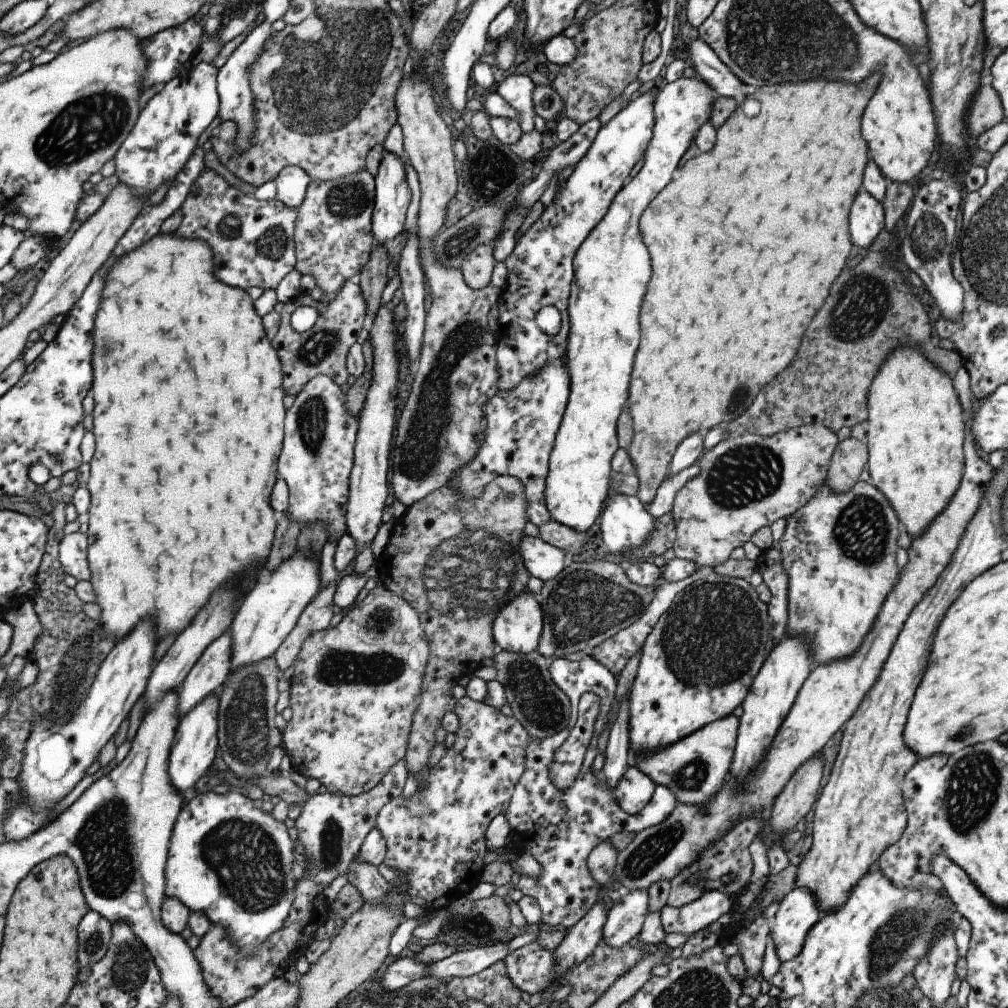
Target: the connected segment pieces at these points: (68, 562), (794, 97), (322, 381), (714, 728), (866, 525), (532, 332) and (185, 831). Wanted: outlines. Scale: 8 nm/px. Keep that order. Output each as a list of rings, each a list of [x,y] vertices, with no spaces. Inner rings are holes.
[[[69,533],[62,537],[58,544],[57,560],[65,574],[69,574],[75,580],[90,580],[90,572],[86,561],[87,548],[86,535]]]
[[[865,74],[861,76],[863,82],[859,84],[845,84],[845,82],[829,82],[829,80],[809,80],[809,82],[787,82],[787,84],[775,84],[765,85],[762,87],[753,88],[743,100],[757,100],[759,102],[759,112],[757,116],[747,116],[743,114],[742,105],[736,105],[736,109],[729,115],[729,118],[717,128],[715,135],[715,144],[709,152],[701,154],[701,156],[695,156],[685,162],[679,172],[677,172],[677,178],[673,182],[666,184],[657,198],[647,205],[647,208],[641,213],[640,219],[638,220],[638,227],[640,230],[642,243],[645,244],[647,252],[649,252],[649,258],[651,258],[651,280],[649,280],[649,286],[647,286],[647,294],[643,298],[643,304],[641,304],[641,312],[639,312],[639,328],[641,328],[641,338],[639,338],[639,350],[635,352],[635,372],[633,368],[630,372],[629,382],[628,382],[628,397],[629,406],[627,406],[629,416],[632,420],[633,434],[629,443],[629,448],[627,448],[626,453],[630,458],[630,461],[634,466],[634,474],[638,478],[638,490],[636,497],[642,502],[642,504],[647,504],[656,493],[657,487],[662,483],[662,480],[667,477],[667,468],[670,463],[672,454],[675,452],[676,446],[689,435],[697,432],[697,430],[709,430],[716,426],[724,423],[731,422],[734,418],[737,418],[742,412],[750,405],[750,402],[755,398],[758,390],[761,386],[765,386],[769,380],[773,380],[777,374],[781,373],[784,368],[787,368],[789,360],[792,361],[795,350],[797,350],[797,344],[799,344],[799,338],[801,334],[805,332],[805,326],[809,324],[809,320],[813,318],[813,314],[821,308],[825,296],[829,294],[829,286],[831,282],[837,278],[837,274],[841,272],[841,268],[845,266],[845,260],[853,248],[851,240],[849,240],[849,232],[847,232],[847,210],[855,198],[855,192],[861,188],[861,172],[867,164],[867,144],[863,142],[861,134],[859,134],[859,118],[861,118],[861,112],[867,104],[867,100],[871,98],[875,86],[877,86],[877,74],[869,76],[869,80],[865,80]]]
[[[317,375],[308,380],[285,411],[285,436],[277,460],[277,472],[289,488],[285,514],[291,520],[299,521],[302,526],[311,521],[325,521],[328,537],[336,534],[339,538],[346,530],[344,512],[348,499],[348,478],[352,467],[355,435],[358,429],[356,418],[349,416],[344,410],[344,394],[338,384],[325,375]]]
[[[732,713],[718,718],[699,730],[681,738],[672,745],[635,756],[629,754],[629,762],[655,784],[668,788],[678,803],[704,805],[717,792],[728,774],[735,746],[738,718]]]
[[[861,478],[848,491],[839,494],[833,492],[826,484],[821,485],[800,509],[797,509],[785,519],[784,532],[778,542],[782,570],[788,578],[786,630],[790,635],[801,635],[808,642],[808,649],[812,652],[812,661],[815,662],[815,665],[850,655],[853,651],[856,651],[865,634],[872,628],[873,619],[898,575],[899,568],[895,568],[895,560],[893,560],[893,554],[897,550],[897,544],[895,544],[897,532],[899,532],[897,516],[891,510],[891,506],[887,504],[887,500],[883,498],[883,494],[868,481],[863,481]]]
[[[644,88],[631,97],[628,105],[625,105],[605,126],[600,126],[591,141],[585,154],[574,164],[570,176],[556,184],[554,196],[548,206],[544,206],[540,216],[523,232],[516,240],[511,254],[504,260],[507,269],[505,286],[498,296],[497,324],[494,332],[496,344],[496,371],[497,391],[515,389],[526,377],[537,373],[553,360],[562,360],[566,347],[568,333],[568,298],[573,280],[572,258],[585,240],[585,237],[595,228],[595,225],[607,212],[611,201],[618,190],[623,186],[625,178],[629,176],[633,164],[644,153],[647,143],[652,135],[653,96]],[[543,306],[555,306],[560,314],[560,329],[555,335],[542,333],[534,324],[534,314]]]
[[[211,791],[201,794],[191,794],[177,813],[171,836],[168,840],[168,853],[164,866],[164,893],[165,897],[180,900],[189,910],[206,914],[211,925],[221,925],[230,936],[230,941],[242,953],[252,953],[259,943],[262,943],[271,933],[274,933],[283,923],[289,912],[293,900],[292,890],[294,878],[291,875],[291,863],[294,850],[291,849],[293,832],[286,828],[281,821],[274,820],[270,814],[264,814],[258,808],[253,808],[251,800],[237,792],[227,791],[225,794],[214,794]]]

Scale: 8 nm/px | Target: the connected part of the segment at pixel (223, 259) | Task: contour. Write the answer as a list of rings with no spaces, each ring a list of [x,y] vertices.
[[[205,167],[190,184],[190,189],[180,208],[182,220],[174,235],[201,239],[208,242],[212,250],[215,276],[232,287],[245,290],[250,286],[258,286],[274,290],[279,281],[295,266],[294,226],[296,225],[296,208],[285,206],[275,198],[257,200],[251,195],[241,193],[234,186],[228,185],[220,175]]]

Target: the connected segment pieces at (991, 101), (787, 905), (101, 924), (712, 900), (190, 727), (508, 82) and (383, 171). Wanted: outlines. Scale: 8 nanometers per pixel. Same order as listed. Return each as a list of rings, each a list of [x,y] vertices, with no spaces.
[[[989,82],[980,83],[971,97],[964,116],[966,134],[976,139],[995,126],[1003,116],[999,97],[993,87]]]
[[[795,888],[778,902],[768,936],[780,963],[797,956],[808,930],[820,919],[816,902],[807,889]]]
[[[88,909],[77,926],[77,964],[79,968],[97,962],[110,941],[110,922]]]
[[[709,891],[682,907],[662,906],[659,911],[660,923],[666,933],[690,935],[708,927],[721,914],[731,911],[733,902],[735,897]]]
[[[218,692],[208,694],[192,709],[182,714],[174,730],[173,742],[168,754],[167,772],[173,788],[181,792],[183,797],[188,795],[195,782],[199,778],[203,778],[203,774],[210,770],[211,762],[215,758],[215,750],[218,748],[216,735],[218,729],[216,725],[217,709]]]
[[[514,74],[508,75],[500,82],[497,81],[492,87],[503,100],[519,113],[517,122],[523,133],[533,130],[533,115],[531,93],[534,84],[527,75]]]
[[[383,150],[381,160],[374,178],[374,201],[371,217],[371,232],[375,245],[384,245],[403,230],[405,210],[409,204],[409,188],[405,182],[405,164],[395,155],[396,153]]]

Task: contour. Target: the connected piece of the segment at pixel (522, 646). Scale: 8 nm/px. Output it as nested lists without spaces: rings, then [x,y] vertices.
[[[521,591],[492,620],[492,639],[496,649],[525,654],[536,650],[542,629],[542,612],[534,594]]]

